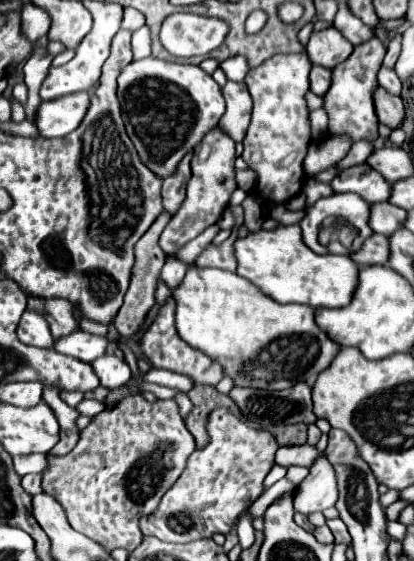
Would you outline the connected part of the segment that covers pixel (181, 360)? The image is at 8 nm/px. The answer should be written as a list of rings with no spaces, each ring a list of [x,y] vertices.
[[[168,296],[166,304],[160,306],[154,322],[150,324],[150,328],[142,334],[142,342],[140,342],[140,348],[142,348],[142,354],[150,360],[150,364],[154,368],[166,368],[166,370],[172,370],[172,372],[178,372],[178,374],[188,374],[194,378],[196,384],[218,384],[222,380],[222,366],[216,362],[216,360],[210,360],[204,352],[198,352],[196,348],[190,348],[190,344],[186,344],[178,332],[176,332],[176,326],[174,326],[174,298]]]

